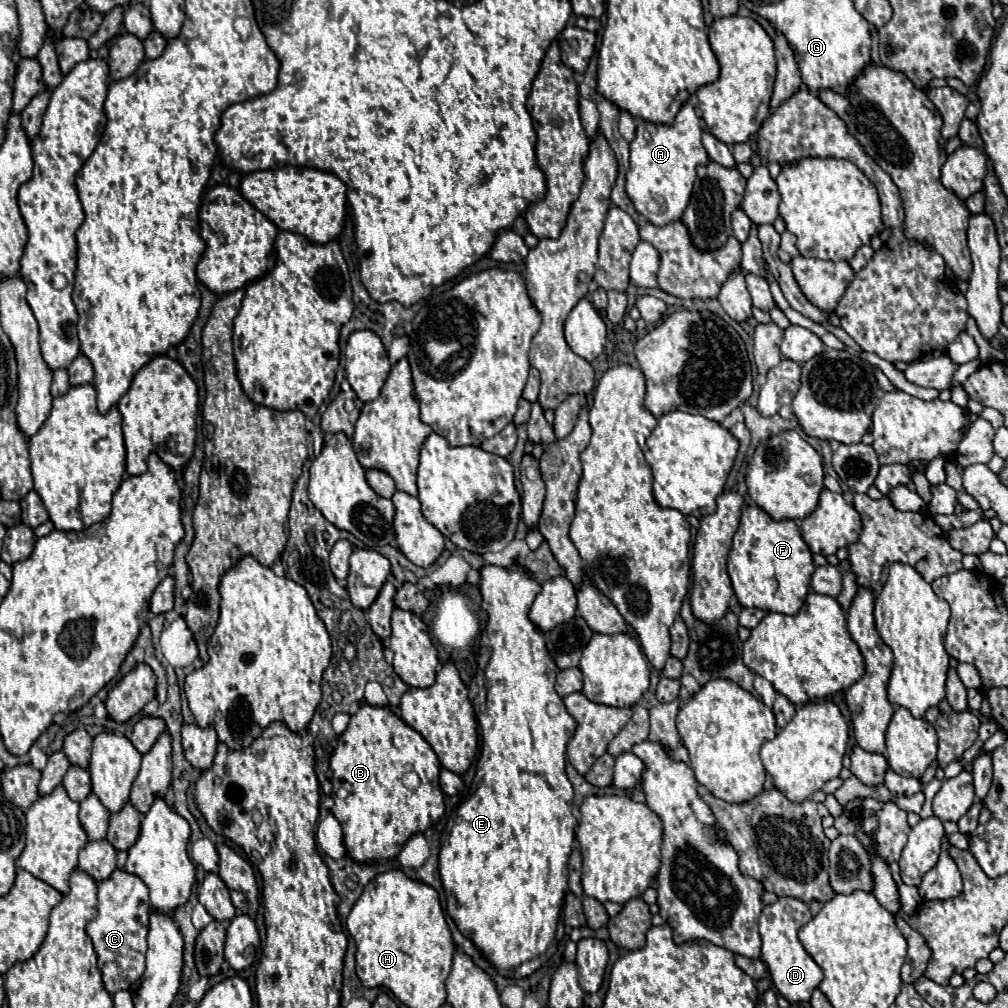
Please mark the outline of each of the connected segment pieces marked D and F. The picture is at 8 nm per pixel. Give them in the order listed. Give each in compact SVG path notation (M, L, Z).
M778 898L778 902L768 904L762 910L760 916L760 936L762 936L762 960L768 966L768 972L772 976L772 982L776 990L790 1002L808 1002L812 992L820 986L820 980L824 978L818 964L808 956L808 952L802 948L798 940L798 930L808 924L810 910L802 900L796 898Z
M746 506L742 510L740 526L728 554L728 574L736 598L744 608L794 616L804 606L814 568L812 552L794 520L776 522L758 506Z

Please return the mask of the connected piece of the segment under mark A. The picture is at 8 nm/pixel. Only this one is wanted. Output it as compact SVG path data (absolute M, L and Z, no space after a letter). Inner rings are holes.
M684 104L672 126L658 126L638 120L636 138L630 144L630 170L626 174L626 194L638 214L650 224L664 226L682 218L688 206L696 168L710 162L702 146L702 122L690 104Z

